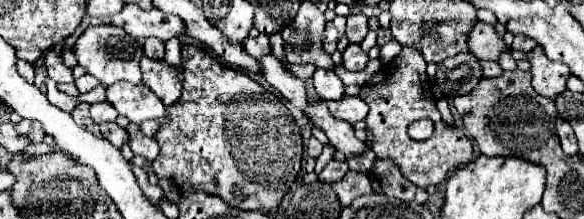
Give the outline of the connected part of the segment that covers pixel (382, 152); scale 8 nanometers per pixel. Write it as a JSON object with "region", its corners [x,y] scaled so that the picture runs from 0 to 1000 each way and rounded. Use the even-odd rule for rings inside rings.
{"region":[[[688,219],[688,237],[671,283],[658,292],[654,320],[616,402],[613,438],[634,484],[627,594],[634,612],[634,667],[640,703],[647,721],[675,731],[685,758],[685,785],[705,840],[719,858],[747,849],[760,831],[777,776],[808,731],[808,648],[795,594],[784,575],[767,575],[757,548],[740,438],[729,283],[719,237],[712,237],[712,219]],[[716,539],[736,539],[743,557],[743,612],[733,639],[705,639],[699,621],[699,575]]]}

